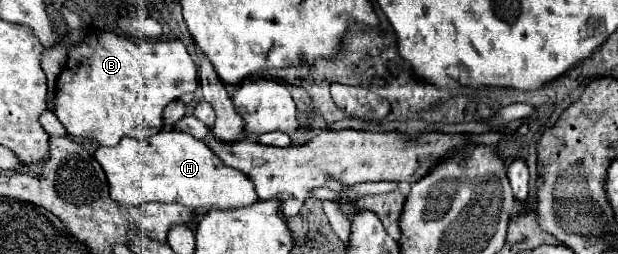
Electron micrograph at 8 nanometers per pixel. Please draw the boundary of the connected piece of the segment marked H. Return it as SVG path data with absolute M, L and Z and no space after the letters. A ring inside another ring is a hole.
M161 131L147 139L123 137L115 147L99 147L95 159L107 175L111 197L123 207L139 207L157 201L179 203L189 209L207 205L217 209L239 209L257 201L251 179L223 165L201 139L189 133Z

